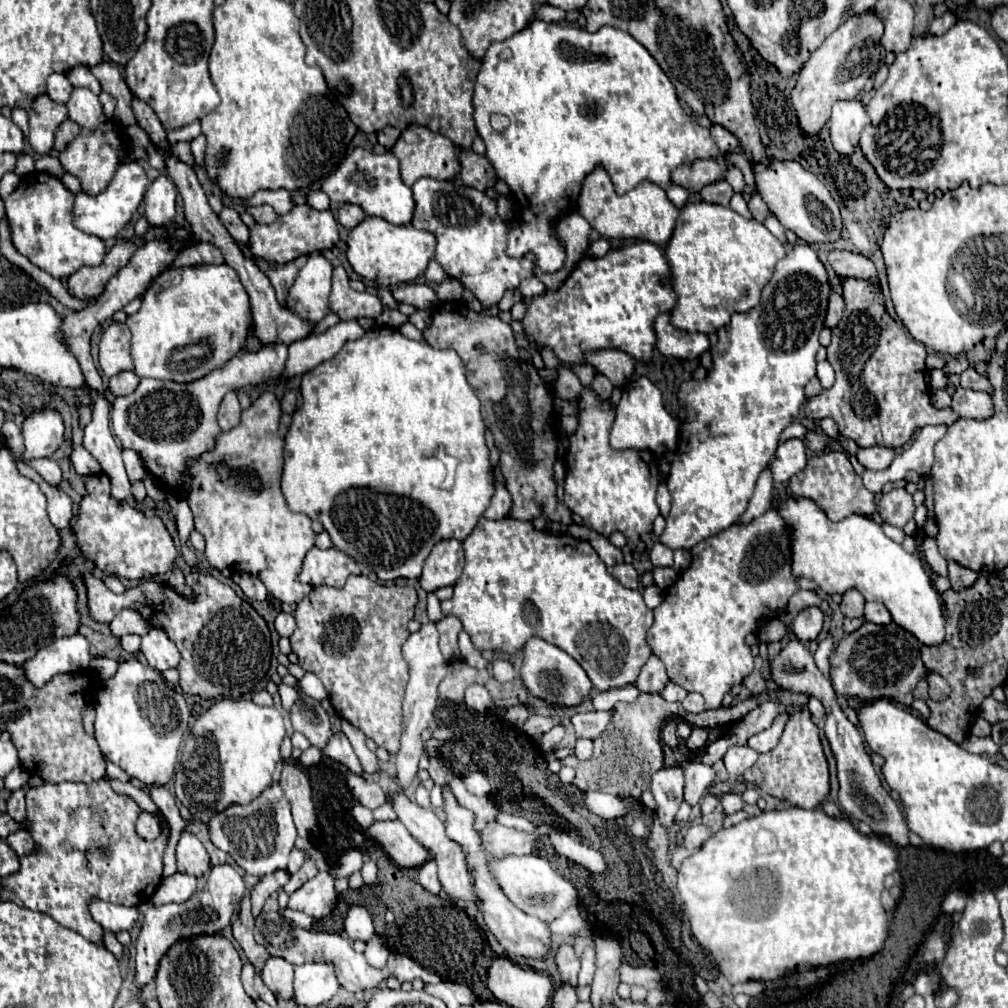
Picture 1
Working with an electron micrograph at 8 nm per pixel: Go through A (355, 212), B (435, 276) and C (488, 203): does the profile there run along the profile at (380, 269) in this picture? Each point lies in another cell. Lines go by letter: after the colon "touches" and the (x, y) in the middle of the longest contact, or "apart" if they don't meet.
A: touches (357, 224)
B: touches (427, 264)
C: touches (427, 231)

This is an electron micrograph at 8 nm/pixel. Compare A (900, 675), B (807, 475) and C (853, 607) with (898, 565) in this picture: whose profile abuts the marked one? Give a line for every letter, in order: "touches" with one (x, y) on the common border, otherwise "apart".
A: touches (907, 631)
B: touches (823, 511)
C: touches (857, 591)

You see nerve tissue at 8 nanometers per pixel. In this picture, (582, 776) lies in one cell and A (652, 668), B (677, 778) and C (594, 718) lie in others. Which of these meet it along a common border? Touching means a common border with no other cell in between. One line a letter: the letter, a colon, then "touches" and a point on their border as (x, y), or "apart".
A: touches (649, 692)
B: touches (652, 775)
C: touches (607, 724)

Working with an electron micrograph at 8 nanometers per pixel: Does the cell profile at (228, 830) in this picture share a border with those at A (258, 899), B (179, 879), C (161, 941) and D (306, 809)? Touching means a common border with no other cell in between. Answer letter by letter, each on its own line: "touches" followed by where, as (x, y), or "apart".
A: touches (272, 873)
B: apart
C: touches (236, 867)
D: touches (291, 807)

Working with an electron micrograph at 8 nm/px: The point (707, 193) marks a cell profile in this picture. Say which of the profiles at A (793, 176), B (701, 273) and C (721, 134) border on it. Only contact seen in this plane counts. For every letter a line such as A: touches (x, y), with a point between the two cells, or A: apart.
A: apart
B: touches (715, 203)
C: apart

